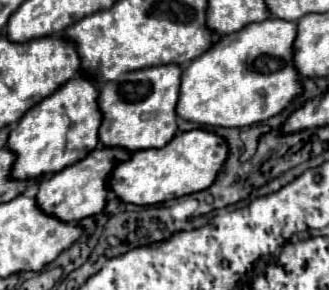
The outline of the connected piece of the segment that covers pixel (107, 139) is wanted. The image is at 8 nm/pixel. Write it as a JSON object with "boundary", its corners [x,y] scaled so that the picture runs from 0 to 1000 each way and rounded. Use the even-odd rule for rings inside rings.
{"boundary":[[[538,221],[465,228],[368,262],[368,276],[313,283],[301,297],[301,379],[313,393],[301,483],[325,510],[374,510],[392,524],[489,510],[538,455],[532,366],[538,297],[550,290],[550,234]]]}

